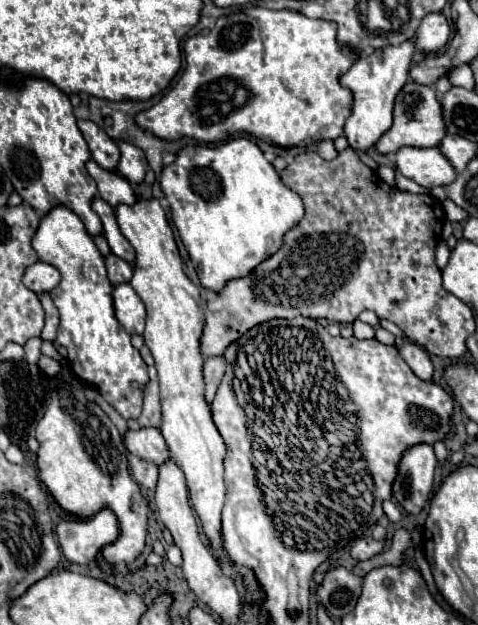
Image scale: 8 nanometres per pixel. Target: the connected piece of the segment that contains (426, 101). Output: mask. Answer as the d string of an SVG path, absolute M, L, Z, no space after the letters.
M408 81L402 91L396 97L394 105L394 125L380 137L376 143L378 153L396 153L402 147L438 147L444 139L444 117L442 117L442 105L436 97L436 91L428 85L418 85L414 81Z

